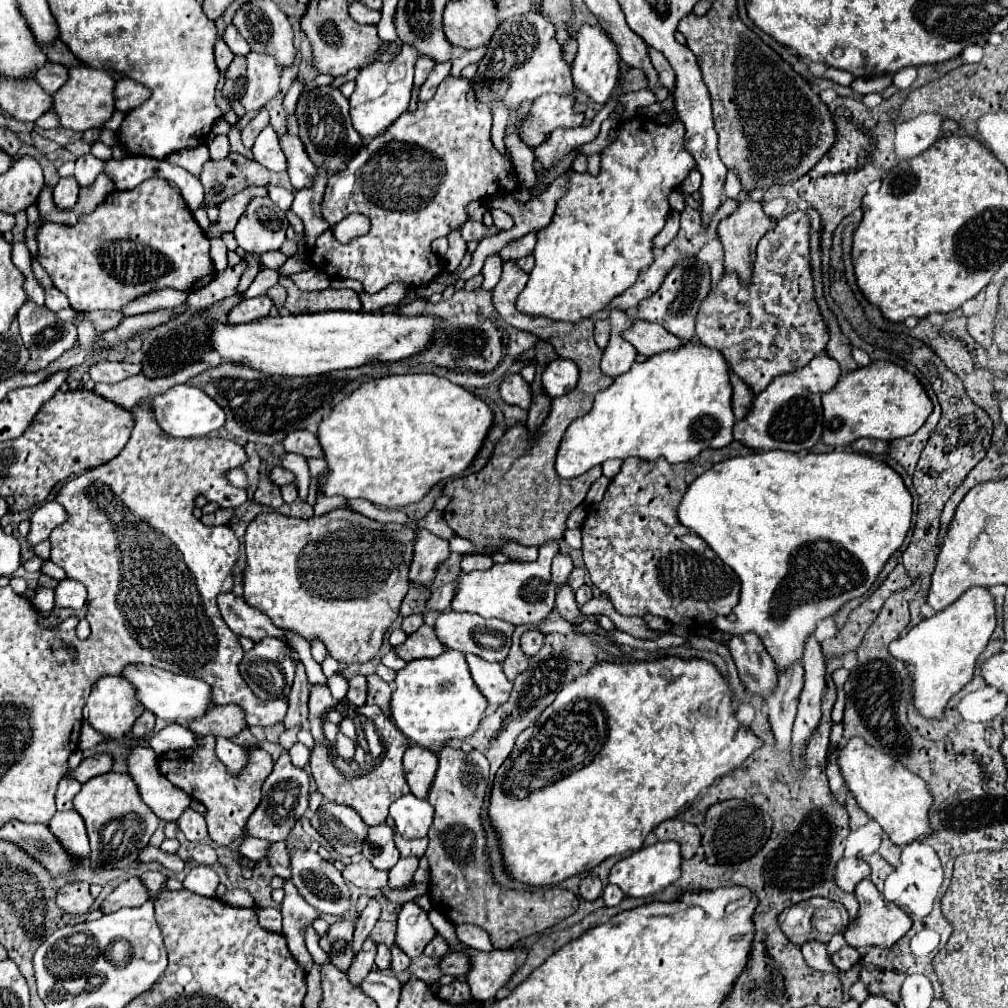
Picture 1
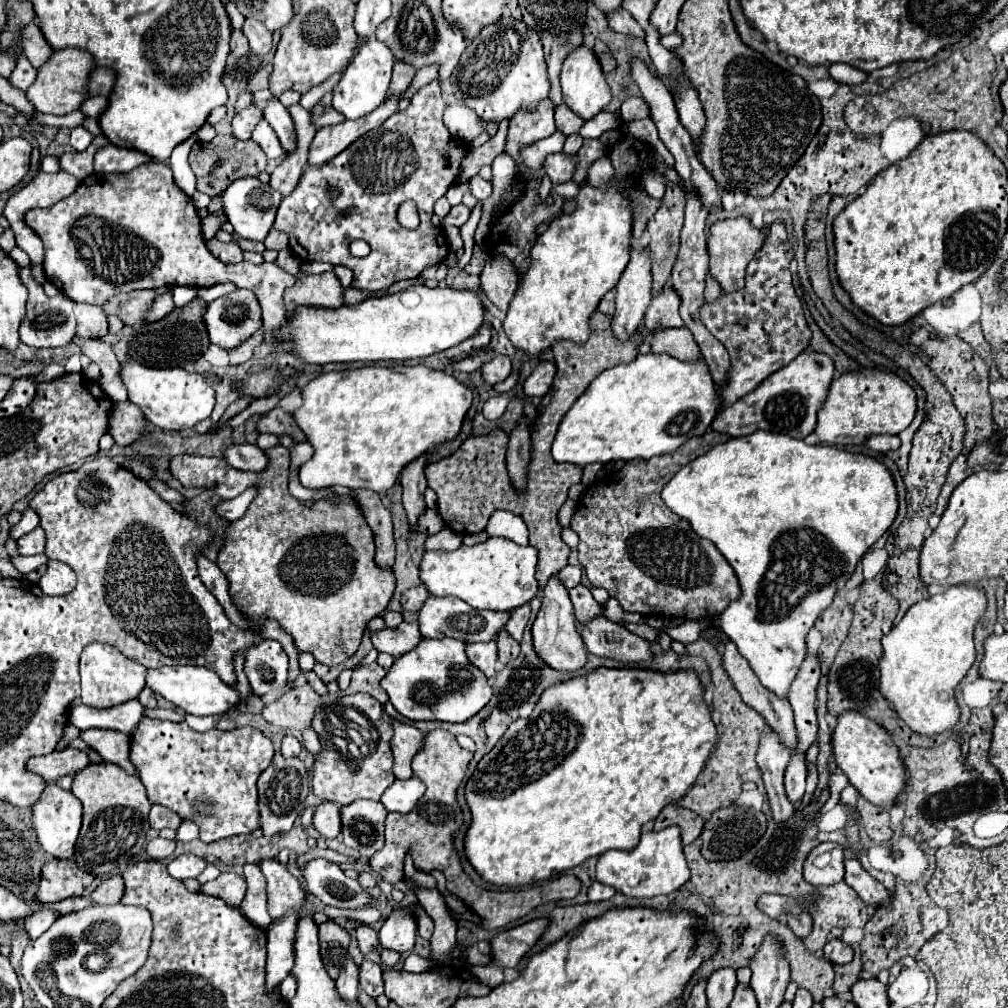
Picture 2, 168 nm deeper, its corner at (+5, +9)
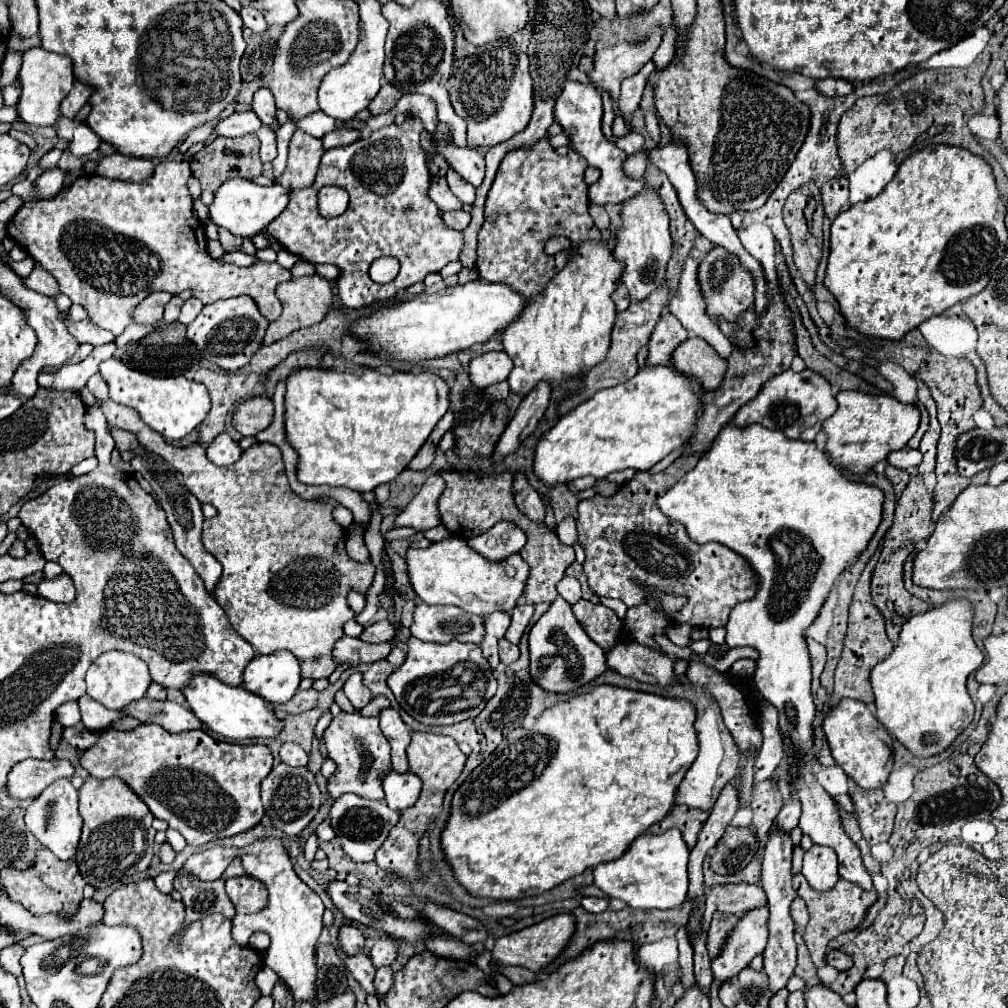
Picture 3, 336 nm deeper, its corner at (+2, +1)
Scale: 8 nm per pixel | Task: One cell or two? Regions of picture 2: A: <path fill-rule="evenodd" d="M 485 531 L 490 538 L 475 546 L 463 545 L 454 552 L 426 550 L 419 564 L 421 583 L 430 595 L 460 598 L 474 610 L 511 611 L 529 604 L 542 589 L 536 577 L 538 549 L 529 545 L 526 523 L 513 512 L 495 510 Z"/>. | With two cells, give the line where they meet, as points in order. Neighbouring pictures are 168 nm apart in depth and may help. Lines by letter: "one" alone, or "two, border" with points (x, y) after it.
A: two, border (490, 537), (505, 537), (519, 545), (528, 545)

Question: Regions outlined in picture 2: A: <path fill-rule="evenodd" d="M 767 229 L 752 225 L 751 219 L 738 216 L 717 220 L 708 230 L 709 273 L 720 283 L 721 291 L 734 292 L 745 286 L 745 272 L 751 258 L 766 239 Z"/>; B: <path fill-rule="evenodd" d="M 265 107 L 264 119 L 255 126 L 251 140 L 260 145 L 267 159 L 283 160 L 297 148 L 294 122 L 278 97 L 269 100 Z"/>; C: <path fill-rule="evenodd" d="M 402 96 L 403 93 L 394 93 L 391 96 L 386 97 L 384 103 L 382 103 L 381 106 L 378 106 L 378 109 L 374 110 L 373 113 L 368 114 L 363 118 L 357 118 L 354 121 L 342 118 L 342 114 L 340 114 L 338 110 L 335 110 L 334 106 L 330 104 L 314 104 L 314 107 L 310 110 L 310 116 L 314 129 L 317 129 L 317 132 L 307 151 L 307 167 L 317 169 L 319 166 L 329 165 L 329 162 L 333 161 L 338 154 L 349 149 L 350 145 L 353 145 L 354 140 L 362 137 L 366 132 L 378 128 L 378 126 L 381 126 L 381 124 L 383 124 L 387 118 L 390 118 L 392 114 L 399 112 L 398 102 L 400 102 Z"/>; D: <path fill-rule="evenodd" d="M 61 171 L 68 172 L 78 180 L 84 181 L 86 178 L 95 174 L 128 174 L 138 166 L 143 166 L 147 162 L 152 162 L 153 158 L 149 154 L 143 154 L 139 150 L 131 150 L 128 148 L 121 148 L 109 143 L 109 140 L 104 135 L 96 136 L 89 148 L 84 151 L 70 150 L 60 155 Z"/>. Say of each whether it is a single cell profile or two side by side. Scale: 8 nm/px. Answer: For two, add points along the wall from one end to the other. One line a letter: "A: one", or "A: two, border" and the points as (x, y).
A: one
B: two, border (264, 118), (278, 138), (286, 154)
C: two, border (344, 121), (336, 125), (317, 129)
D: two, border (108, 143), (99, 146), (94, 151), (92, 161), (94, 172)

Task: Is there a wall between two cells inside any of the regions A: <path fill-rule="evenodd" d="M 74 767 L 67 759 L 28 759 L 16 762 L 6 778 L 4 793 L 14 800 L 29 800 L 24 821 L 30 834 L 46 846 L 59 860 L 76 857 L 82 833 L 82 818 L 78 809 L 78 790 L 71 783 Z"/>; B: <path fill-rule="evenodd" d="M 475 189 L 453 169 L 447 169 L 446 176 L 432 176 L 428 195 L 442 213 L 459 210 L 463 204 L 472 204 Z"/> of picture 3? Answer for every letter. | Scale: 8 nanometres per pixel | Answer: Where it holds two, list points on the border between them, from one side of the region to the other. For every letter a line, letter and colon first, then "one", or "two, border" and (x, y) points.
A: two, border (69, 779), (66, 777), (55, 779), (38, 795), (29, 800)
B: two, border (446, 176), (445, 180), (448, 189), (462, 204)

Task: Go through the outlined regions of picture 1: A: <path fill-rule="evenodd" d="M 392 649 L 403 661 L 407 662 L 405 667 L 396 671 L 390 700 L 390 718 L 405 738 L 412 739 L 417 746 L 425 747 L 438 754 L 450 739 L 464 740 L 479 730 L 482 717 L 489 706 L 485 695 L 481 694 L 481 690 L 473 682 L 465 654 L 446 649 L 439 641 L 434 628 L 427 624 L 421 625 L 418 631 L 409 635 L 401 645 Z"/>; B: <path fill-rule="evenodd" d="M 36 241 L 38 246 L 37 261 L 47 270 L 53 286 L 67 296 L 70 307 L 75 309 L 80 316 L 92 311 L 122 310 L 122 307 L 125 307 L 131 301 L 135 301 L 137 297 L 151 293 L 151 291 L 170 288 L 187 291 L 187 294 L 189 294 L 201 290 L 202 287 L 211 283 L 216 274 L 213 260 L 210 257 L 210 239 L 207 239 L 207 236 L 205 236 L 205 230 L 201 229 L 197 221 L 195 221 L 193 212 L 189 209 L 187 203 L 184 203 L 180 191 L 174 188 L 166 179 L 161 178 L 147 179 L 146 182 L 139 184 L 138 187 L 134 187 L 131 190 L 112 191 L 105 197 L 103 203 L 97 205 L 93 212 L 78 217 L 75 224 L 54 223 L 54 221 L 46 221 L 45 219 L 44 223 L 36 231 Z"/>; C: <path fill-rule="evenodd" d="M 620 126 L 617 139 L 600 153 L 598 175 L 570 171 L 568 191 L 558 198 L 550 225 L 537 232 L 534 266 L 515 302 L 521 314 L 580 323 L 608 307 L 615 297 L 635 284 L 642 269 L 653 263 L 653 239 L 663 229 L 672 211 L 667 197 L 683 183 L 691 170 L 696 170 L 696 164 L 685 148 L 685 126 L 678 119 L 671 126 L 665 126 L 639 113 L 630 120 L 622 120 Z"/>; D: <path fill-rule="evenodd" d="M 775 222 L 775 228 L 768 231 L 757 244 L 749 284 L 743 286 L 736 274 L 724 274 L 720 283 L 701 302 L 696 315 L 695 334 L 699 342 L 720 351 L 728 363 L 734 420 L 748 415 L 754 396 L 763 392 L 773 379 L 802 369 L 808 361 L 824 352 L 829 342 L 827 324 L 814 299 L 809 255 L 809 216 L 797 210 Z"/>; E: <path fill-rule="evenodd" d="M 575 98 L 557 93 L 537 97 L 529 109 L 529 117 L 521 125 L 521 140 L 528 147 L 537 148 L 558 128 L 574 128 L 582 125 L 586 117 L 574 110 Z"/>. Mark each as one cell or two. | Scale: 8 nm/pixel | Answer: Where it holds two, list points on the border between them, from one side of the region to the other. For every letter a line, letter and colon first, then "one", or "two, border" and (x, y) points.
A: two, border (446, 649), (436, 656), (413, 658), (407, 662)
B: one
C: one
D: two, border (729, 368), (746, 384), (754, 395)
E: one

